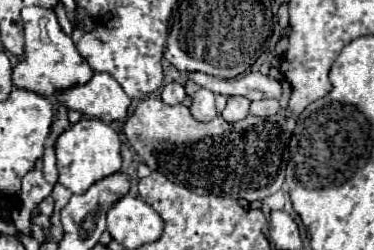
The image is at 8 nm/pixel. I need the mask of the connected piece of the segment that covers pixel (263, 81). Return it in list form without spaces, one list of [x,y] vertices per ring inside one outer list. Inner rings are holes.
[[[192,73],[190,79],[194,83],[198,83],[200,87],[210,89],[212,93],[220,93],[220,95],[242,95],[250,101],[260,101],[260,99],[280,99],[282,95],[282,87],[276,79],[270,79],[262,73],[248,73],[242,79],[216,79],[212,75],[206,73]]]

